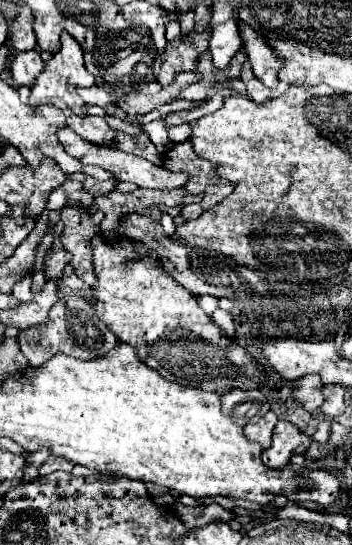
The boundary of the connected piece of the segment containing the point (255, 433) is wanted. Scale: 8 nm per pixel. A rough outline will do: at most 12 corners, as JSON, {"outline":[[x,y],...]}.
{"outline":[[268,412],[256,424],[244,426],[244,436],[258,442],[262,448],[270,446],[274,412]]}

